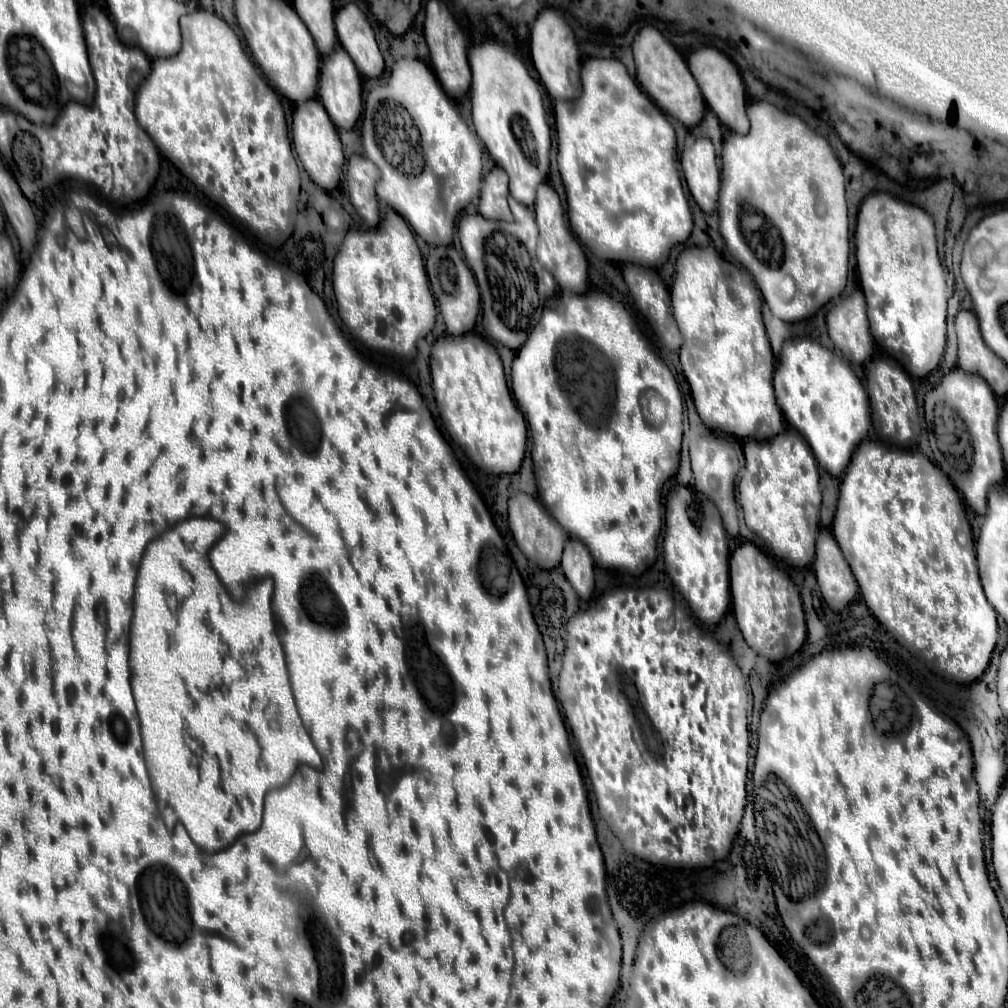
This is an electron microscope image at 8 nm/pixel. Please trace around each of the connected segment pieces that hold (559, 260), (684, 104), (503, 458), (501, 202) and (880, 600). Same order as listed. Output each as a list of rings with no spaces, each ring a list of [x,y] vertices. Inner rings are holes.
[[[542,182],[538,186],[534,212],[536,212],[536,222],[538,222],[538,228],[540,228],[538,248],[536,248],[538,262],[554,276],[554,280],[560,286],[562,292],[584,294],[588,290],[588,274],[586,274],[588,262],[586,262],[586,256],[582,252],[582,246],[578,244],[578,238],[570,232],[568,220],[564,218],[564,208],[562,208],[562,202],[560,202],[560,196],[546,182]]]
[[[646,26],[634,38],[632,50],[634,50],[634,62],[636,62],[636,76],[638,76],[638,82],[642,84],[644,92],[666,114],[670,114],[676,120],[680,120],[686,128],[698,126],[700,120],[704,118],[706,104],[702,100],[702,94],[700,94],[700,88],[698,88],[696,80],[692,78],[684,58],[676,52],[676,48],[670,42],[666,42],[664,36],[656,28]]]
[[[476,334],[458,340],[442,336],[432,348],[430,374],[440,420],[474,466],[494,476],[516,474],[526,452],[526,422],[508,390],[496,348]]]
[[[494,166],[484,178],[478,214],[486,220],[512,220],[512,212],[508,208],[508,176],[498,166]]]
[[[864,440],[842,478],[832,524],[832,534],[854,572],[866,606],[896,642],[918,658],[934,660],[958,684],[978,680],[996,648],[998,624],[996,612],[982,592],[972,530],[962,500],[948,476],[918,450],[890,450],[884,444]]]

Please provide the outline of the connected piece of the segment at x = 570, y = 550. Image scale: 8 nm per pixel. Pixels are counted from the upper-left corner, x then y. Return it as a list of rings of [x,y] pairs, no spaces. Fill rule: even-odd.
[[[570,538],[566,542],[562,564],[560,564],[566,580],[576,590],[580,600],[590,600],[594,592],[594,562],[590,560],[590,552],[580,540]]]

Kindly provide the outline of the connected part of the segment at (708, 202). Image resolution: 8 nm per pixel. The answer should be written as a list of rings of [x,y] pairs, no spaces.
[[[698,138],[682,152],[680,164],[692,198],[704,214],[712,214],[718,206],[720,192],[720,172],[712,142],[708,138]]]

